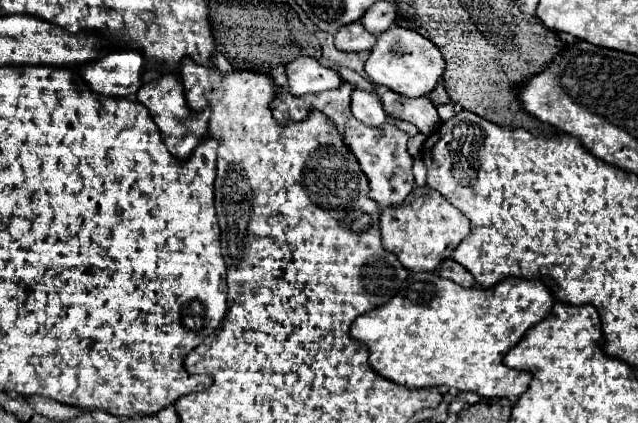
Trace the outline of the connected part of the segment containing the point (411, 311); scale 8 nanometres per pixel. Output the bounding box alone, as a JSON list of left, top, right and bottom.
[351,272,553,398]

